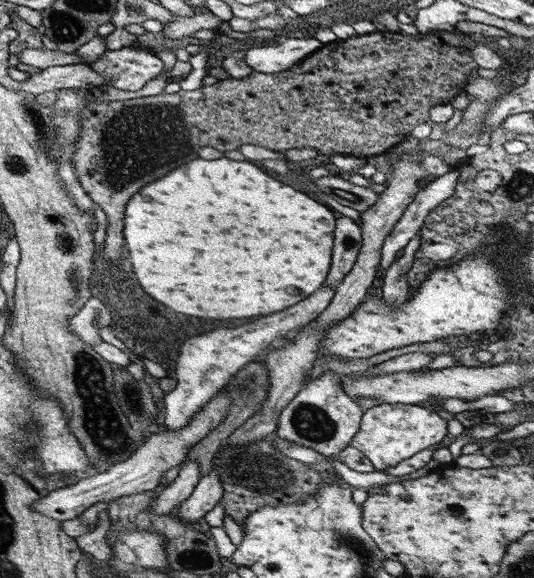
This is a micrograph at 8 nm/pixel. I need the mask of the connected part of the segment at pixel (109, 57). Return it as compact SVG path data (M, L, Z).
M132 44L118 50L106 49L100 56L89 63L92 71L106 77L106 84L136 92L148 80L163 72L160 58L147 46Z

